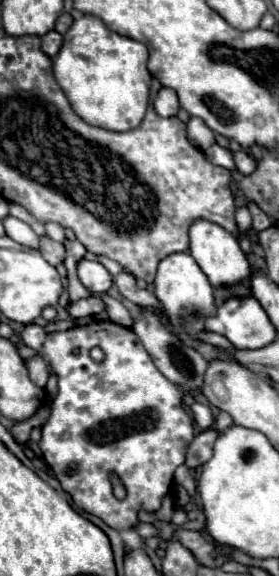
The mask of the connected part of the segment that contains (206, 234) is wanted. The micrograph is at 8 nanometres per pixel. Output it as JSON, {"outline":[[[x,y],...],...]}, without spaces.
{"outline":[[[195,221],[189,229],[191,235],[191,245],[189,245],[189,255],[197,261],[197,265],[201,267],[201,271],[207,275],[209,283],[213,287],[227,287],[227,285],[235,285],[241,279],[247,279],[251,275],[251,267],[249,261],[245,257],[245,253],[239,247],[239,241],[227,233],[223,227],[211,223],[211,221]]]}

